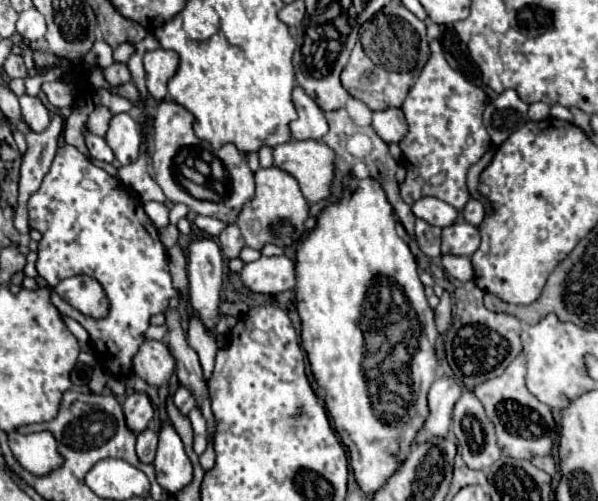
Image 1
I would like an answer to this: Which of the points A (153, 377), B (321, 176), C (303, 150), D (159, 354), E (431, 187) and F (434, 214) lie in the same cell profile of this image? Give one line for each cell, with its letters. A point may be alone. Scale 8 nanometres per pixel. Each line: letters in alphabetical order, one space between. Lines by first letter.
A D
B C
E
F

